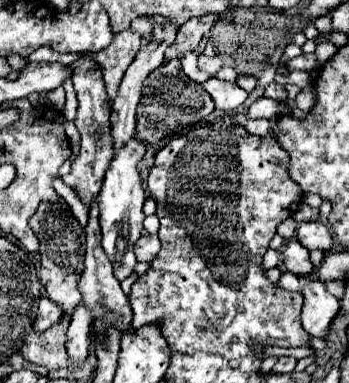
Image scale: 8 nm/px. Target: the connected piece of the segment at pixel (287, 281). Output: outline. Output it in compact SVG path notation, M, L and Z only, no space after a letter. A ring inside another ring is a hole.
M283 272L277 284L279 284L281 288L285 288L285 290L299 290L301 280L299 280L295 274L291 274L291 272Z

